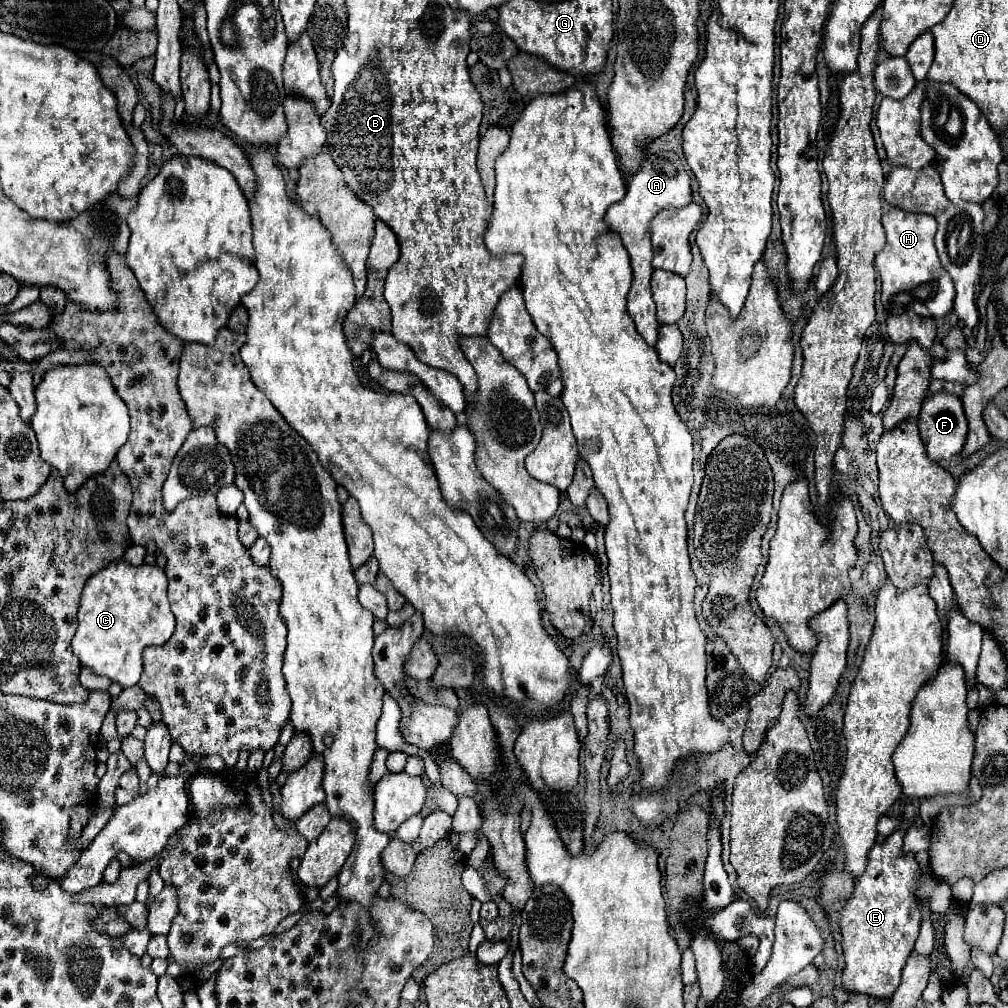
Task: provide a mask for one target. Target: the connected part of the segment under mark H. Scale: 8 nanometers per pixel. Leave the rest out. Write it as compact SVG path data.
M889 208L883 214L883 228L887 234L887 244L885 248L875 256L875 268L881 276L881 304L889 314L903 314L905 308L911 308L919 316L929 316L929 318L941 318L947 312L953 310L955 302L955 288L951 278L947 276L947 270L943 270L933 238L937 232L937 220L927 214L911 214L903 212L901 208Z

